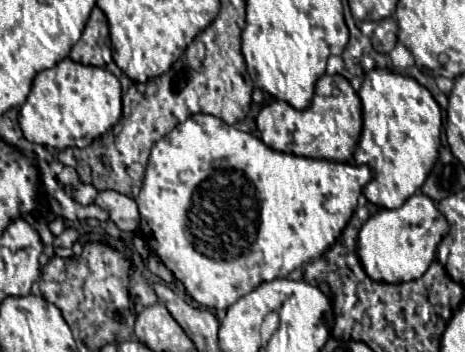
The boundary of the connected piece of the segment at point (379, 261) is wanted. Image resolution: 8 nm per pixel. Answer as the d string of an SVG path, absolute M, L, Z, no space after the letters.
M413 194L401 208L381 210L363 224L357 240L357 254L371 280L389 284L409 282L425 274L435 260L437 244L447 232L449 224L437 210L435 202L425 194Z

